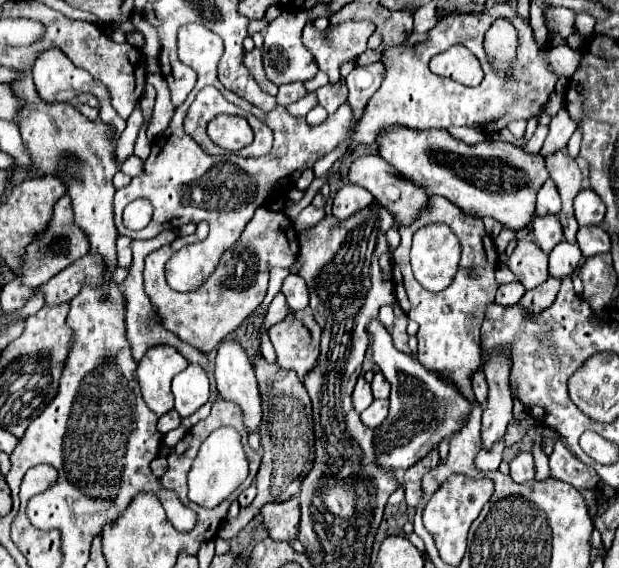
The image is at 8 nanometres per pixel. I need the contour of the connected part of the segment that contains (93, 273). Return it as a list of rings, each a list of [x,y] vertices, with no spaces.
[[[87,254],[77,262],[73,262],[71,266],[67,266],[65,270],[61,270],[43,286],[45,302],[51,306],[69,302],[73,296],[79,294],[79,290],[85,284],[91,284],[91,286],[101,284],[103,274],[105,274],[105,264],[101,256]]]

